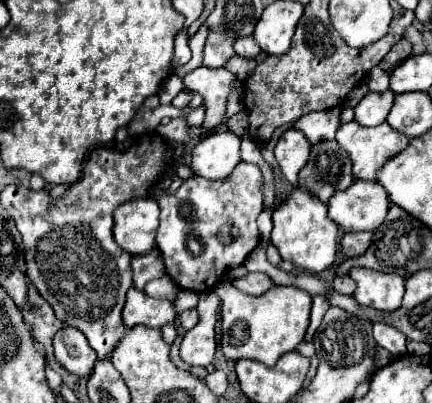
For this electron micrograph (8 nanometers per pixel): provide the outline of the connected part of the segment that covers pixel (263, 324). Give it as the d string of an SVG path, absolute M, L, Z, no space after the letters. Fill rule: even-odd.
M222 279L214 291L222 301L222 351L228 359L254 359L274 367L280 355L294 351L296 345L304 341L312 307L312 297L306 291L290 285L276 285L268 293L252 297L232 287L228 279Z

